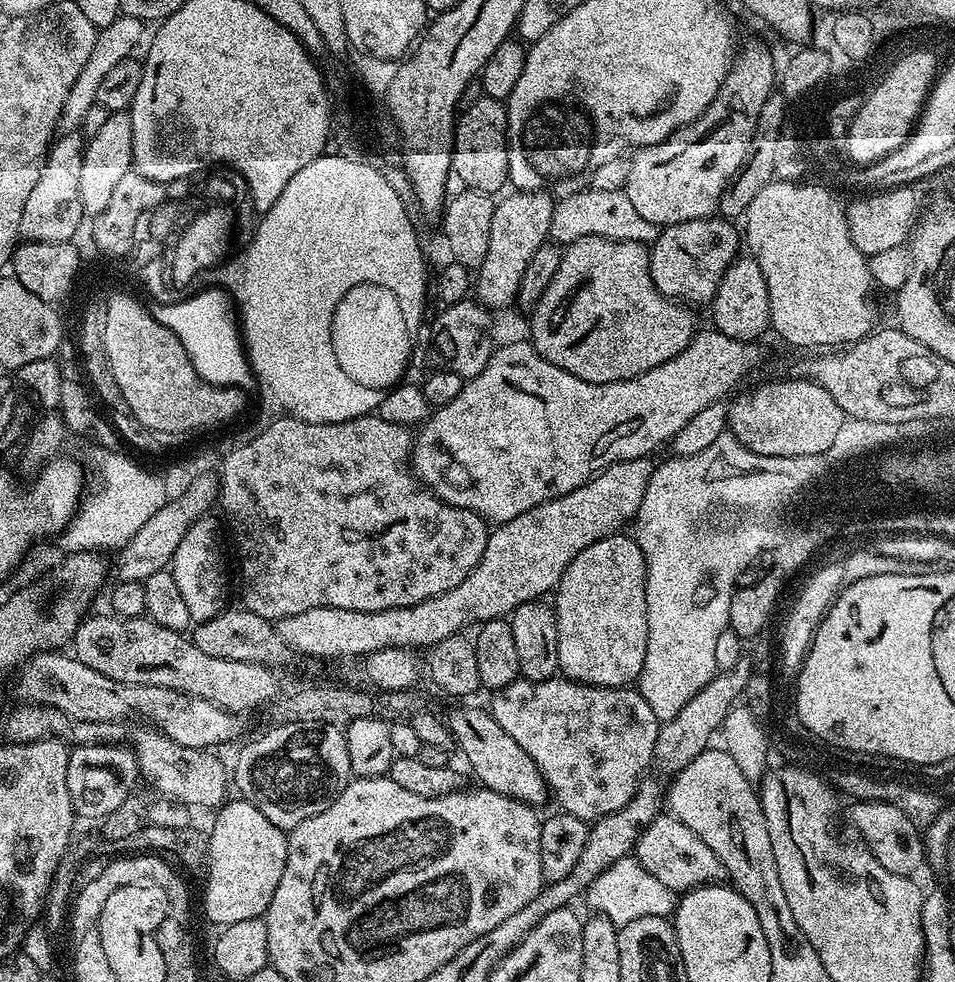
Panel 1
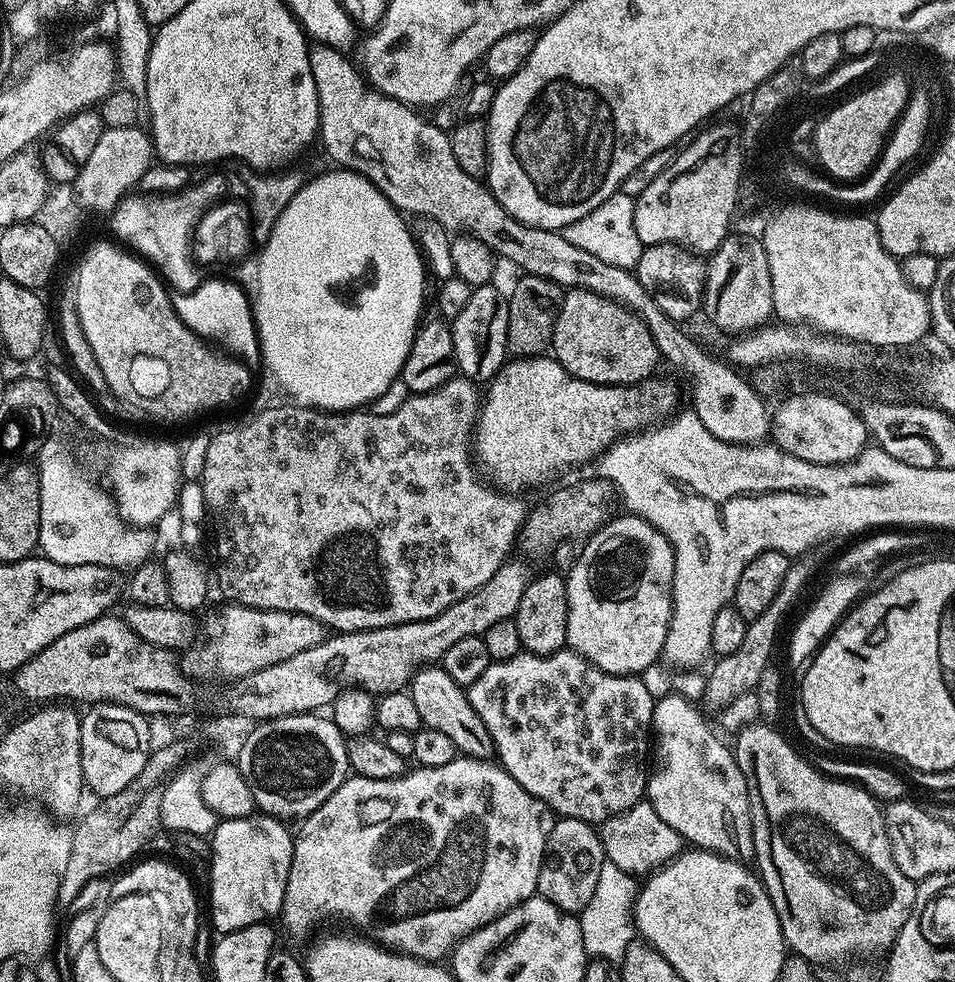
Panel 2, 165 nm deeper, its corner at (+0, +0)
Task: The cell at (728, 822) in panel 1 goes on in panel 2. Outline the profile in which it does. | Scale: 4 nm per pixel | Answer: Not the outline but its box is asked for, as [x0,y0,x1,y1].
[647,694,754,862]

